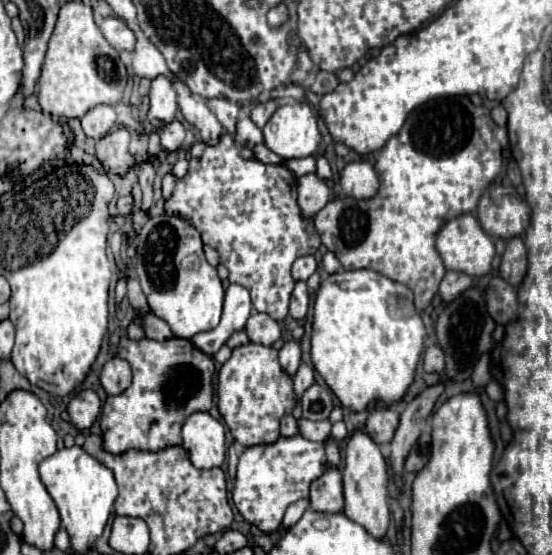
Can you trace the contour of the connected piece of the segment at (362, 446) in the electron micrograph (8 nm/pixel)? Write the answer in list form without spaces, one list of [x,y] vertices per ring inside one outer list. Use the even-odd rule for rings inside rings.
[[[354,433],[346,443],[346,463],[342,469],[344,477],[344,515],[364,529],[372,533],[376,539],[384,539],[390,527],[390,509],[386,501],[386,485],[388,485],[388,473],[386,473],[386,461],[380,453],[380,447],[366,435],[366,433]]]

